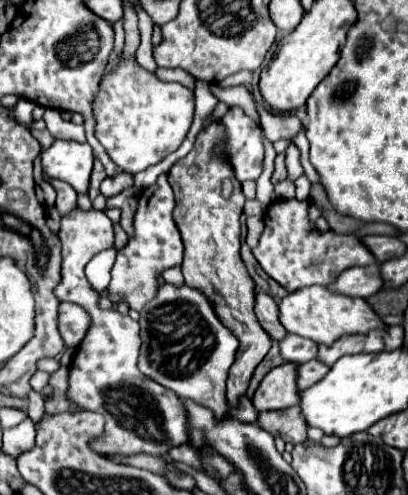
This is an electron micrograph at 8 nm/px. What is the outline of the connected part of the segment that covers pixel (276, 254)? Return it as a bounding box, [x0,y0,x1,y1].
[253,200,377,292]

